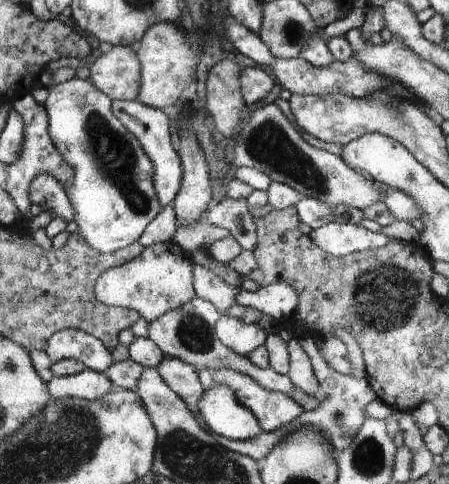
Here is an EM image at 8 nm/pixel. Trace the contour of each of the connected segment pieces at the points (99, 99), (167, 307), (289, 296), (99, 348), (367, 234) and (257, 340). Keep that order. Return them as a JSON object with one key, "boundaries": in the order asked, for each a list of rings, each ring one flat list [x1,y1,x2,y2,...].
{"boundaries":[[[78,76,70,81,55,84,44,102,50,120,51,138,63,158,75,171,72,184,65,190,76,210,75,222,79,233,92,247,109,254,139,241,147,226,164,209,154,183,155,163,148,157,139,139,114,113,113,104,114,99,110,95,105,94,91,80,80,79]],[[174,240,157,243,146,247,131,262,103,273,98,278,96,294,110,307,138,310,143,319,152,323,164,314,197,300,192,287,192,266,190,255]],[[284,282,271,283,255,291,240,290,234,298,237,305,255,309,282,325,292,316,298,303,297,291]],[[65,329,55,333,46,350,52,364,73,359,83,362,87,369,106,373,113,364,111,351,100,338,79,329]],[[333,221,310,229,307,235,324,253,334,257,353,251,375,250,391,240,380,232,372,233,359,225]],[[222,314,215,326,218,339,235,354,245,358,268,337,255,323,245,324,238,318]]]}

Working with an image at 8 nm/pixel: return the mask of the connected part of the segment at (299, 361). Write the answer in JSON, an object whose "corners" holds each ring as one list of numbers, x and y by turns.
{"corners":[[297,338,286,342,289,355,288,371,285,375,293,383,294,388,306,395,315,396,319,390,309,358,301,348]]}

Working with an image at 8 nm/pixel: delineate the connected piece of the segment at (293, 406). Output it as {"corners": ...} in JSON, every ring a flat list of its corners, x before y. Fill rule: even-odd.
{"corners":[[195,369,195,372,200,385,204,389,213,388,214,385,226,386,235,395,238,402,247,408,247,410,251,411,251,414,253,414,255,420,257,420,263,433,278,429,283,425,292,424,292,420,305,411,304,408,299,406,289,395,269,392,262,386,259,386,253,379,247,377,246,374,241,374,239,371,231,369]]}

